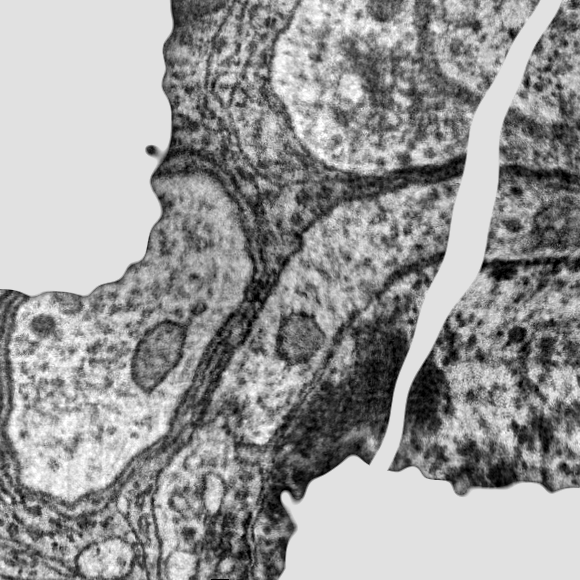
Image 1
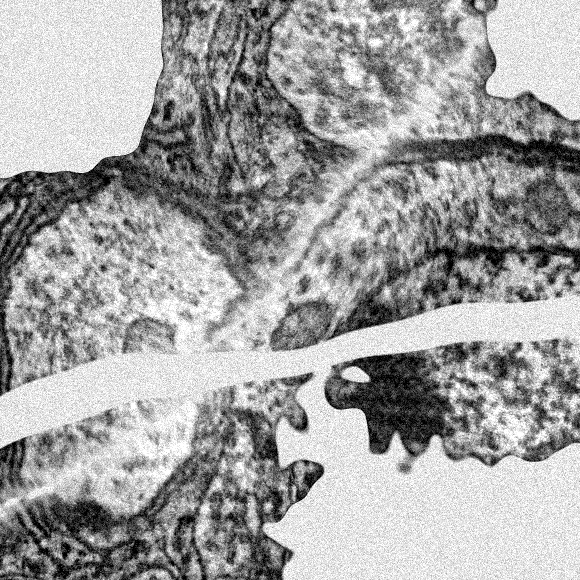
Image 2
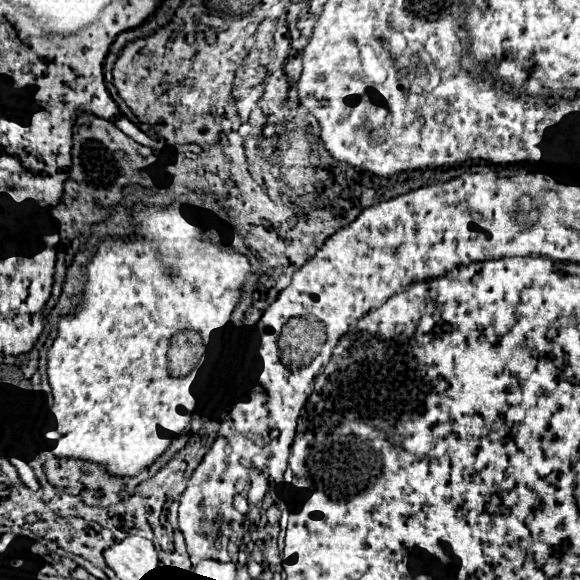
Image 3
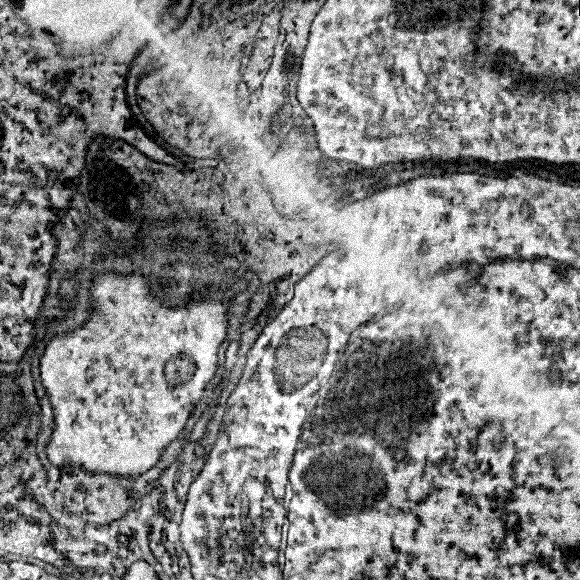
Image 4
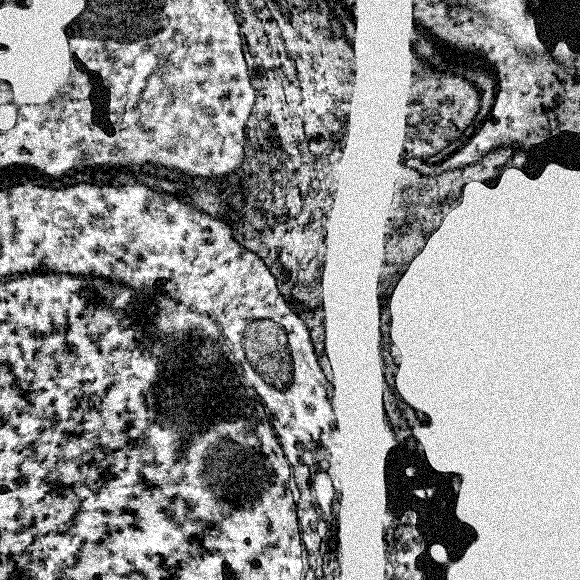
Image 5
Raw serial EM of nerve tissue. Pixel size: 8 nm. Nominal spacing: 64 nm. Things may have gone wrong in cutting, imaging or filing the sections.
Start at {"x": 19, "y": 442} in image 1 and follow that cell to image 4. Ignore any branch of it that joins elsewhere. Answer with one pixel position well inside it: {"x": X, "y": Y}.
{"x": 116, "y": 411}

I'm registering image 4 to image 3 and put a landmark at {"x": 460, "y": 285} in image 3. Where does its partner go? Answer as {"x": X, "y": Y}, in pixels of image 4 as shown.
{"x": 453, "y": 283}

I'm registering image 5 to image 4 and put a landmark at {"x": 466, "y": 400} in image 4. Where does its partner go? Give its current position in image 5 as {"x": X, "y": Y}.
{"x": 117, "y": 393}

